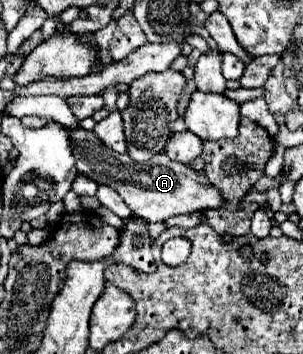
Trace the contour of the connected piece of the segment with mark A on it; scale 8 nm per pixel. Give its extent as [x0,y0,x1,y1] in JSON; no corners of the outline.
[67,125,223,223]

